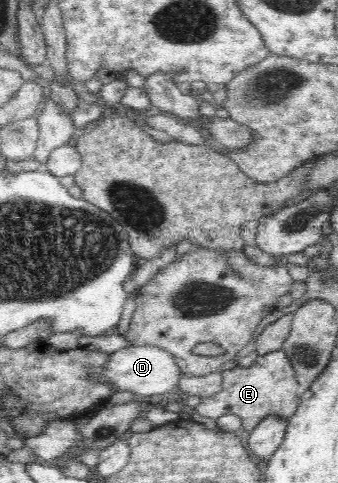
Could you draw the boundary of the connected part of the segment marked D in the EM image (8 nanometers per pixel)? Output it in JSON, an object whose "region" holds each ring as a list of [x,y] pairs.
{"region":[[[130,345],[125,349],[116,351],[111,355],[103,373],[97,375],[101,377],[102,381],[114,385],[120,392],[130,391],[141,396],[173,393],[183,376],[180,368],[176,365],[175,358],[170,353],[150,345]]]}

